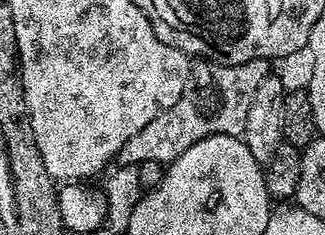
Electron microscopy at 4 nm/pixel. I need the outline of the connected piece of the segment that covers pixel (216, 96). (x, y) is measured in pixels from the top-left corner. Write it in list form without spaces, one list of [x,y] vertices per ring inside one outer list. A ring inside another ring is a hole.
[[[197,59],[191,65],[188,81],[174,106],[154,122],[146,122],[138,134],[134,134],[120,150],[120,164],[141,164],[158,162],[169,165],[176,160],[194,142],[207,136],[243,137],[246,126],[246,113],[250,111],[250,102],[258,86],[270,75],[270,64],[267,60],[251,60],[241,64],[215,64],[212,60]]]

